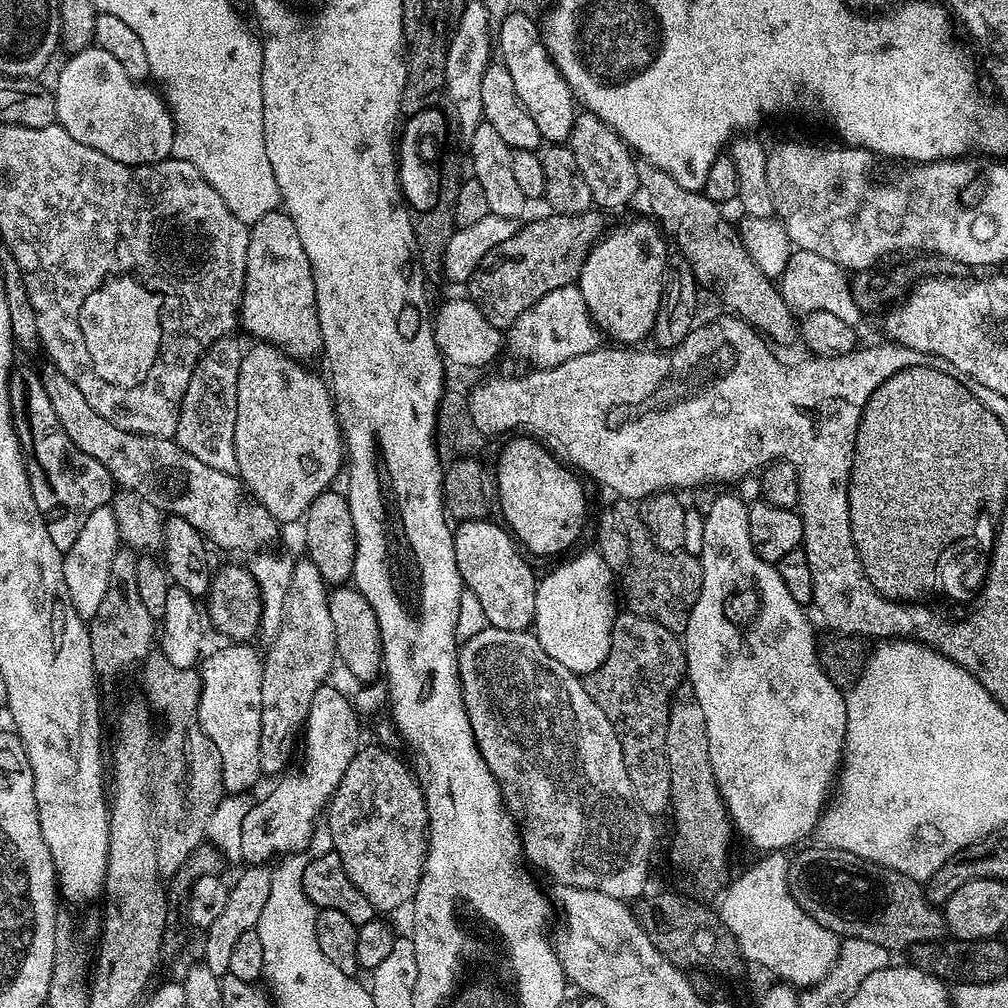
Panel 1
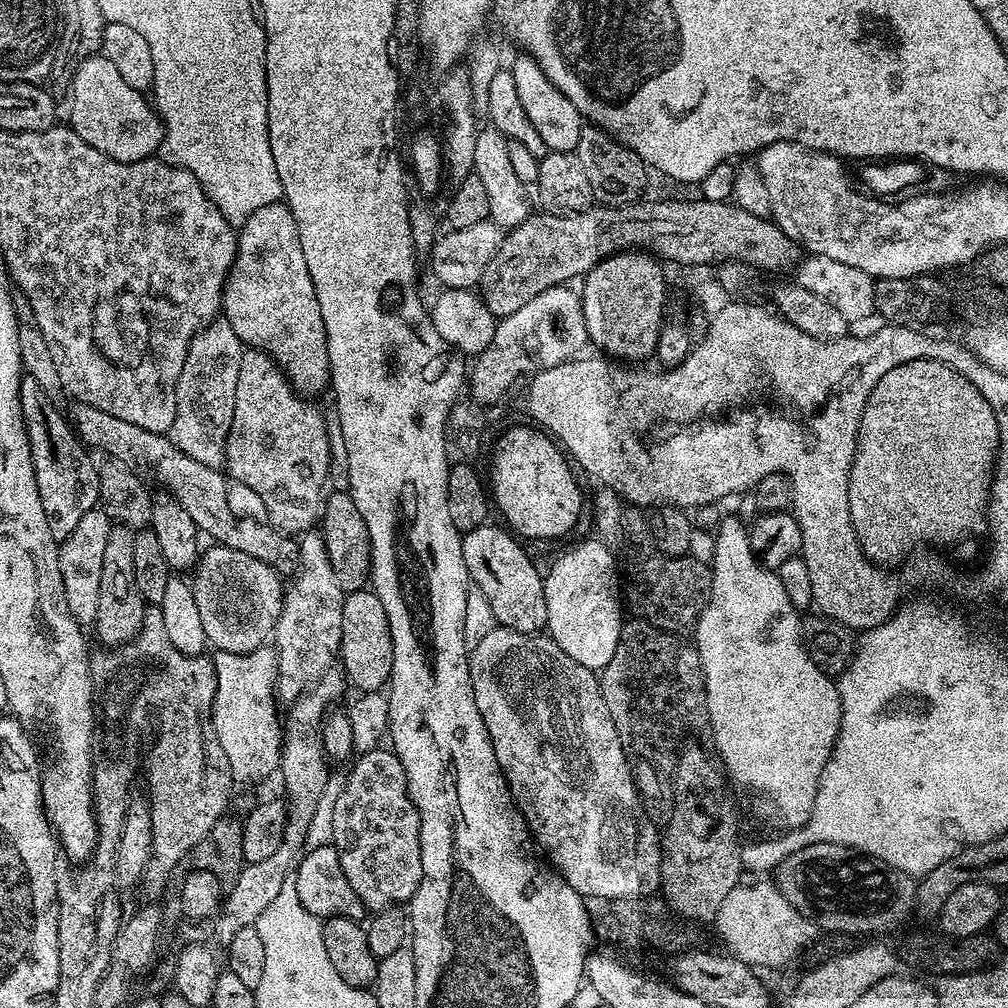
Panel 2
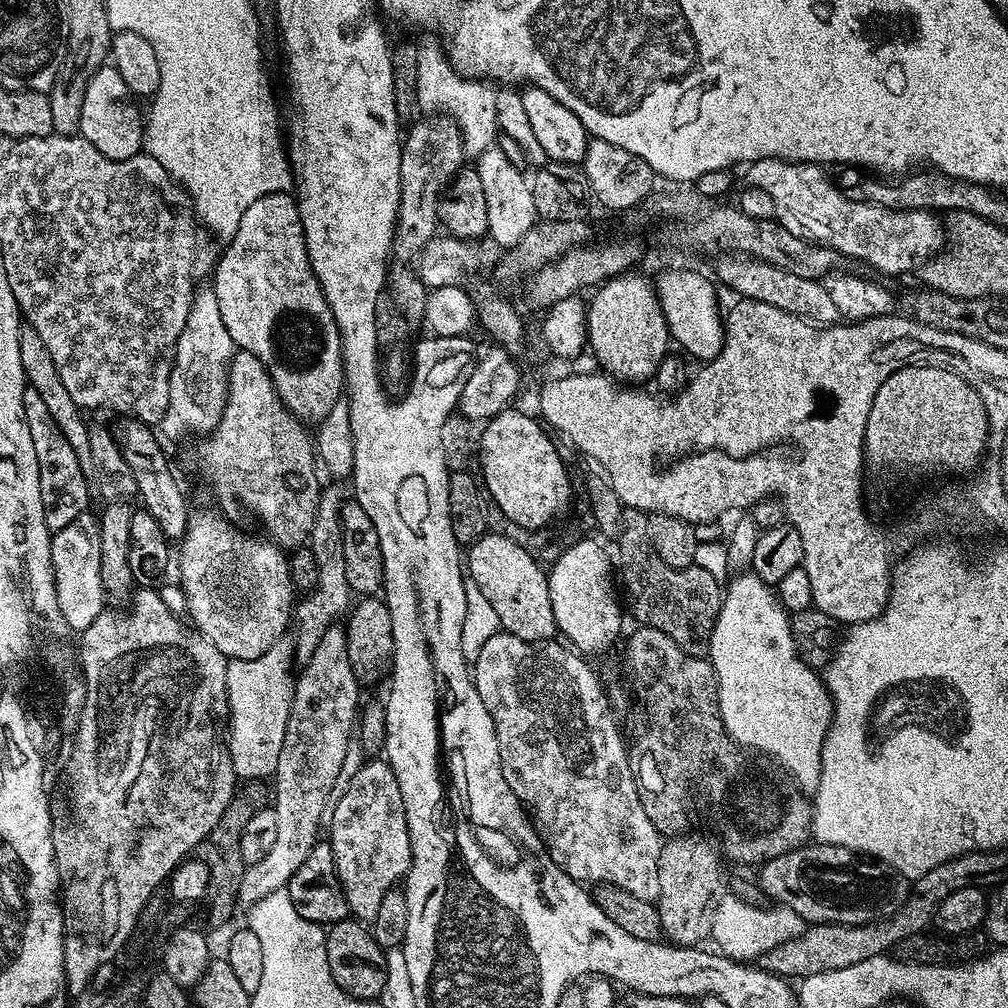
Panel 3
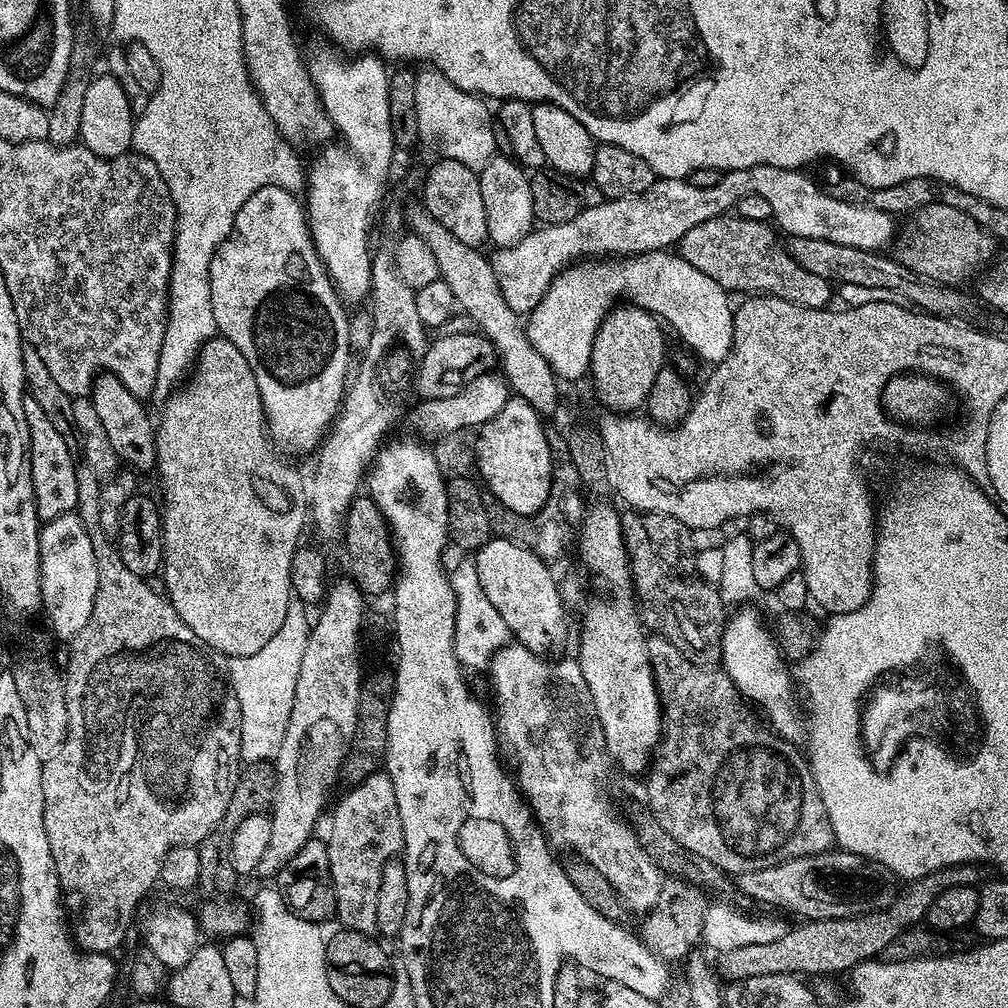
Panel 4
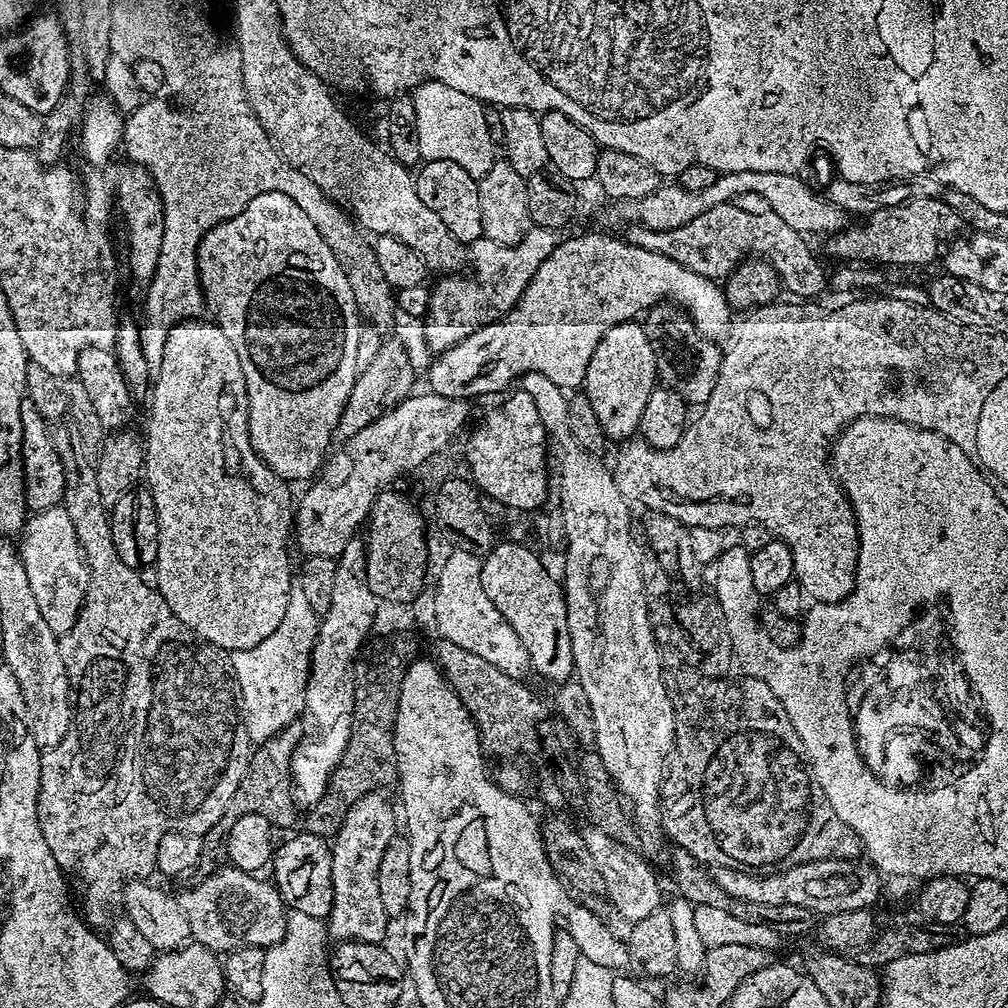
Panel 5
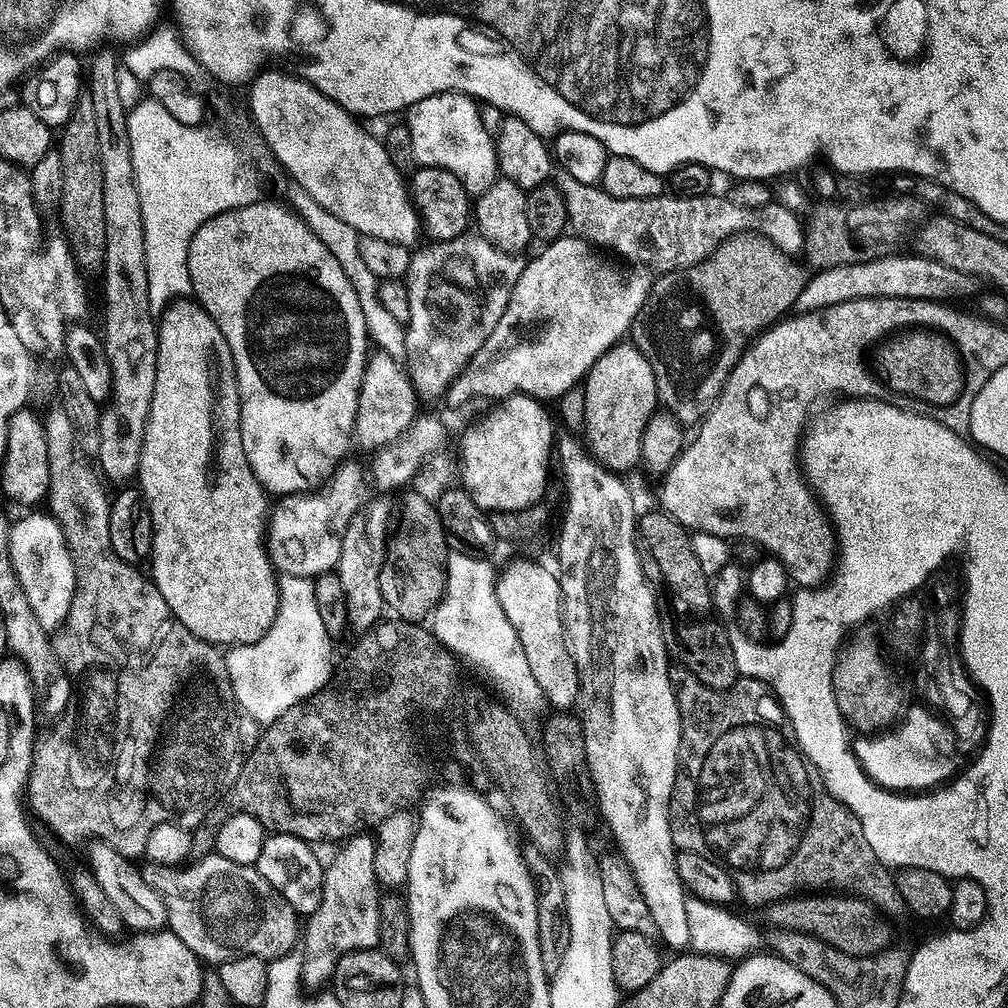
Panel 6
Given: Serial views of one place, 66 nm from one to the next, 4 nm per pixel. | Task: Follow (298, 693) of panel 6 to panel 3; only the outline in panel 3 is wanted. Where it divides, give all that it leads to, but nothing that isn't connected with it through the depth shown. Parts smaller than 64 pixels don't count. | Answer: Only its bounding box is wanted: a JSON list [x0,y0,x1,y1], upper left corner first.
[226,646,294,782]

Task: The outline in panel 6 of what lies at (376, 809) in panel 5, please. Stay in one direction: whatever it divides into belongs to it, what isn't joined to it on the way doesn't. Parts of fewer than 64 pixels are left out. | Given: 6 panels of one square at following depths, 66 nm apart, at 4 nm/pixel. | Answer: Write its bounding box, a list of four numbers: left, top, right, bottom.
[302,834,382,985]

